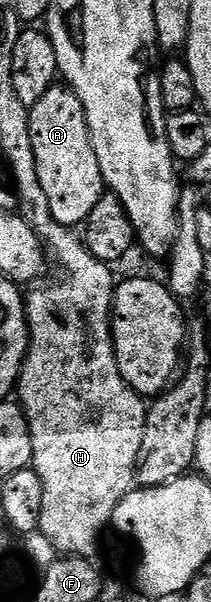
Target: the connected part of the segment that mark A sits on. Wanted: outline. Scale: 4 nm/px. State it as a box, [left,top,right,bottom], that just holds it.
[28,84,106,228]

